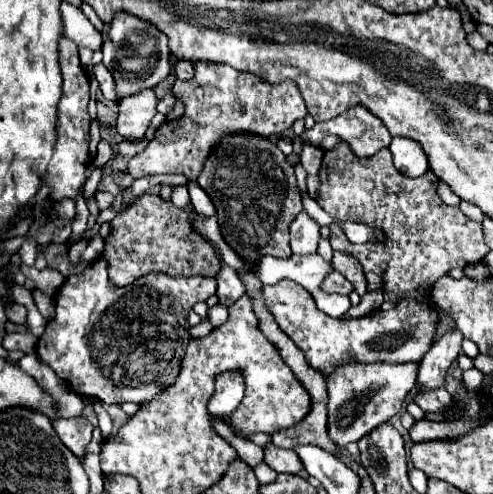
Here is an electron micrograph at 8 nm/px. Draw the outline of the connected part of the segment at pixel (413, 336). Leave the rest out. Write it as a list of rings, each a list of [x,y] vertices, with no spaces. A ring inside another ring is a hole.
[[[282,280],[274,286],[262,286],[260,292],[264,304],[276,318],[276,324],[282,326],[282,332],[288,334],[288,338],[304,352],[308,366],[322,376],[332,374],[332,370],[336,370],[336,366],[342,366],[344,362],[420,362],[432,346],[438,322],[434,310],[414,300],[402,300],[400,304],[396,304],[394,310],[380,310],[364,318],[346,320],[332,318],[320,312],[316,302],[312,302],[308,290],[292,280]]]

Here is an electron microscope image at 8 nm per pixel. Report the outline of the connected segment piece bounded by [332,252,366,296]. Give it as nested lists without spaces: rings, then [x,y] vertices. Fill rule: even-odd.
[[[334,252],[332,268],[338,270],[344,278],[348,278],[348,280],[354,284],[354,290],[356,290],[360,296],[366,294],[366,278],[364,278],[364,272],[362,272],[360,262],[356,262],[354,256],[348,256],[348,254],[344,254],[344,252]]]

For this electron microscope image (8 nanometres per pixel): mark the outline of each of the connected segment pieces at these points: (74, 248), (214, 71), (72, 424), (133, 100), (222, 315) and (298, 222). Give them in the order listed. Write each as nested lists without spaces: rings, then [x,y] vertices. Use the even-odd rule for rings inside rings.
[[[80,240],[78,244],[72,244],[72,246],[70,246],[70,250],[68,250],[68,260],[70,260],[72,266],[78,264],[80,254],[86,250],[86,246],[88,246],[88,240]]]
[[[196,62],[194,78],[172,86],[172,94],[184,102],[184,116],[174,122],[164,122],[148,148],[128,162],[128,174],[142,178],[148,174],[184,174],[188,180],[196,180],[208,154],[228,134],[260,134],[272,136],[292,128],[298,118],[306,116],[304,100],[294,82],[268,84],[258,76],[240,74],[224,64]]]
[[[84,416],[68,418],[68,420],[54,420],[54,428],[62,442],[74,452],[83,454],[92,439],[93,426]]]
[[[142,90],[140,94],[132,94],[128,98],[120,100],[120,112],[116,120],[116,128],[124,138],[138,140],[146,134],[150,120],[156,116],[156,92],[152,90]]]
[[[216,304],[212,308],[208,308],[208,322],[212,322],[212,326],[222,326],[228,320],[228,308],[224,304]]]
[[[300,212],[294,218],[290,224],[290,236],[294,254],[316,254],[316,246],[320,242],[320,226],[306,212]]]

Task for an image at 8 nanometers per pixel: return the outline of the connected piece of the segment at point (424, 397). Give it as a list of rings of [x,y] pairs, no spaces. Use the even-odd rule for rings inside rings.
[[[440,388],[440,390],[430,390],[430,392],[418,392],[414,396],[414,402],[424,412],[442,412],[452,402],[452,396],[444,388]]]

